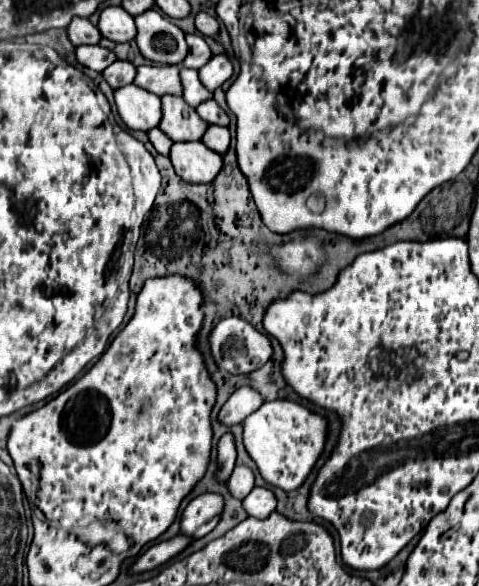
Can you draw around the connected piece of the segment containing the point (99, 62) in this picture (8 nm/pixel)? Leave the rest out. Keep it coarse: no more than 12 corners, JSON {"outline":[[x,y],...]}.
{"outline":[[100,45],[76,47],[80,65],[102,73],[116,55]]}

